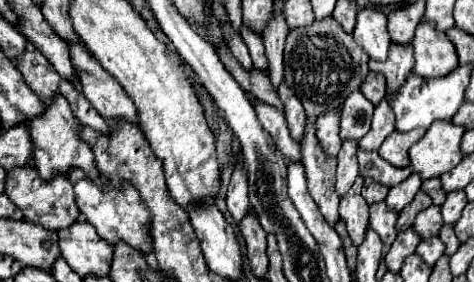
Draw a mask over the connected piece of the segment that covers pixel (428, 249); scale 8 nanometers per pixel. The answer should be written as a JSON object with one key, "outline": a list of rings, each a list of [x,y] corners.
{"outline":[[[438,236],[426,238],[426,240],[422,240],[422,242],[418,244],[416,254],[418,254],[428,266],[434,266],[436,260],[444,254],[444,242],[442,242]]]}

